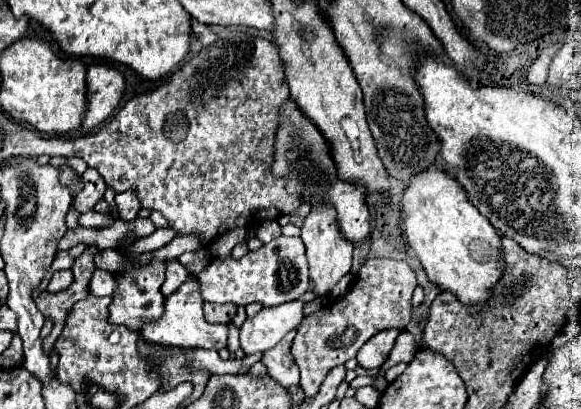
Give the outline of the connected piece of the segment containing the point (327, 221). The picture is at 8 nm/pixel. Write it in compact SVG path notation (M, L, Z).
M317 207L305 217L305 223L301 227L301 239L307 247L309 277L313 283L313 293L317 297L323 297L341 281L343 275L349 273L353 245L345 237L339 235L339 231L335 227L335 209L329 209L329 207L325 207L325 209Z

